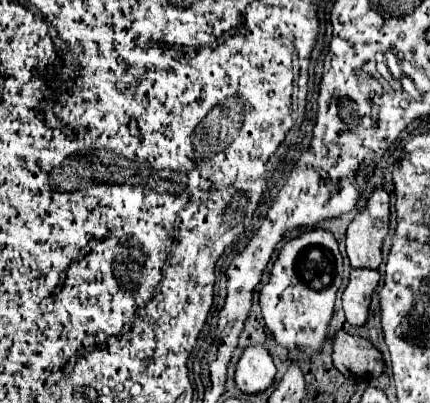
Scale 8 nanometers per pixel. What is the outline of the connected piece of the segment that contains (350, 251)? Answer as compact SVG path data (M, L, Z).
M375 190L367 208L347 228L347 256L353 268L377 270L383 256L383 238L389 234L391 202L385 190Z

